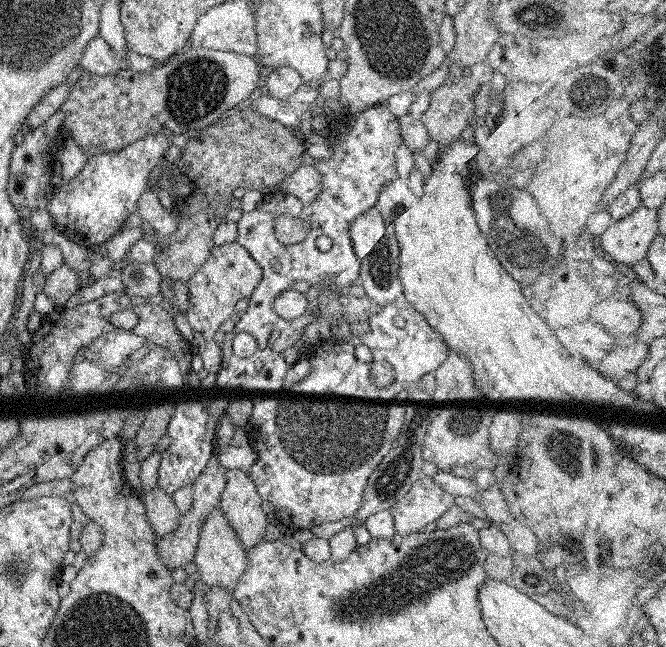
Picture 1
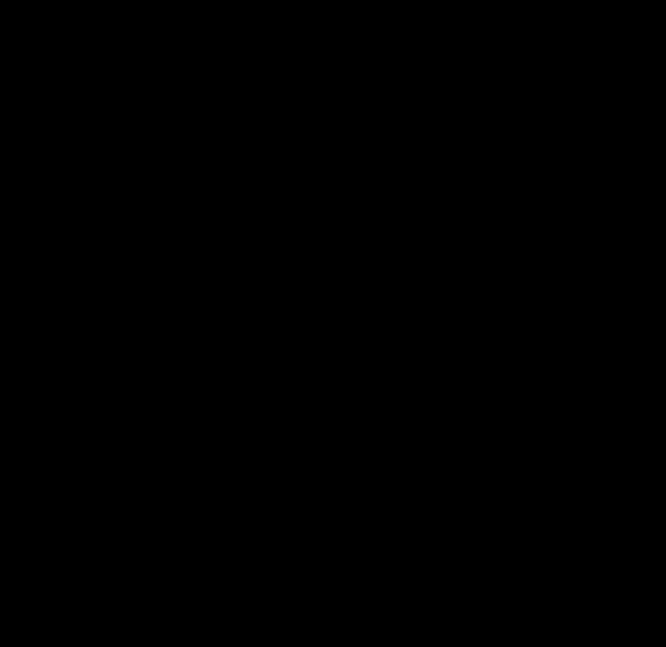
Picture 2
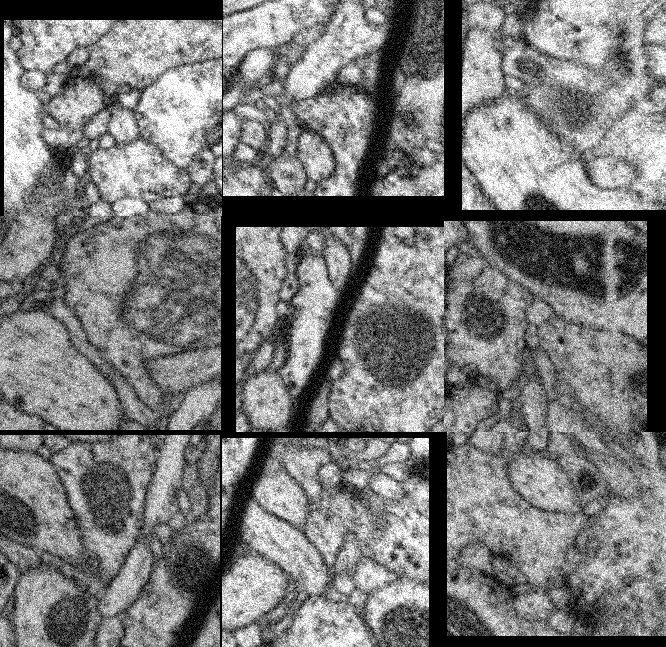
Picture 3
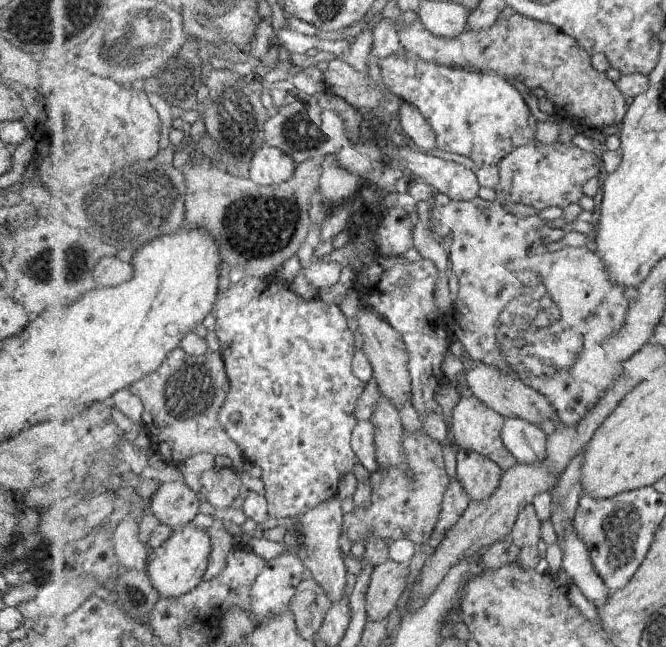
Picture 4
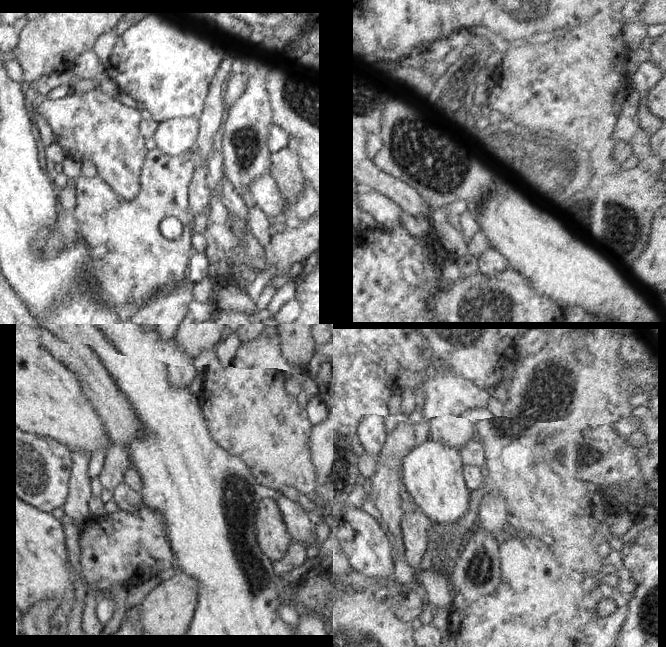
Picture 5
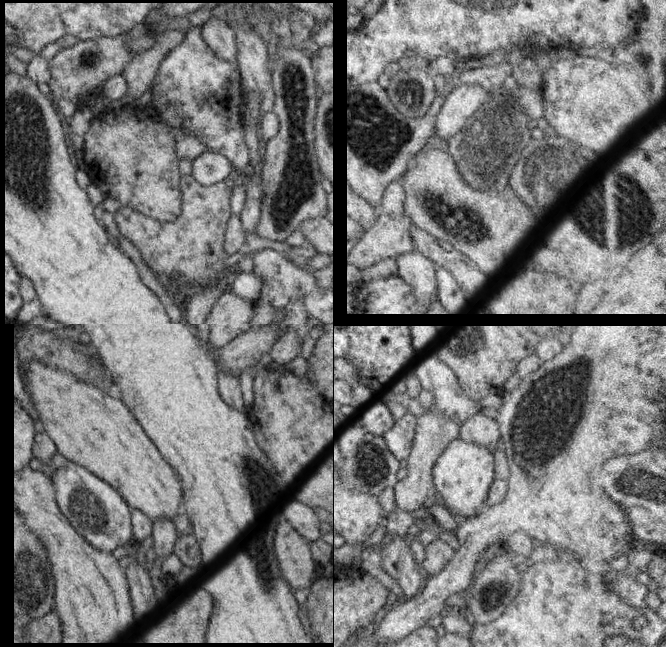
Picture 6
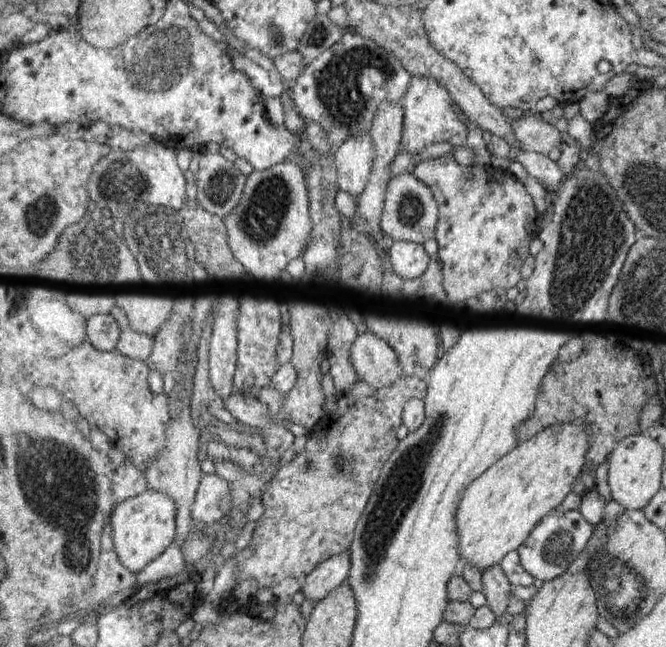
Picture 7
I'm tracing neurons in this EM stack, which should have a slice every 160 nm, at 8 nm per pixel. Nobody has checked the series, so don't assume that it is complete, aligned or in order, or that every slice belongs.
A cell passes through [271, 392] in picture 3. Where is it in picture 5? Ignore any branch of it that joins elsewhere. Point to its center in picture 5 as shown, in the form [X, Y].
[199, 332]

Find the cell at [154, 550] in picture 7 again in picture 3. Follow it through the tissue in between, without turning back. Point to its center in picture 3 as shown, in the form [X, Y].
[541, 483]

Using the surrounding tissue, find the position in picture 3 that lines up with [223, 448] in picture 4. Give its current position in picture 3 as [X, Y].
[450, 368]

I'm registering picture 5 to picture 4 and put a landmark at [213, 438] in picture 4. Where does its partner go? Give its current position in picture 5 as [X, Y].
[439, 375]

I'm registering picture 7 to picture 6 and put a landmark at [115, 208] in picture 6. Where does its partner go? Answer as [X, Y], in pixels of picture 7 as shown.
[506, 287]

